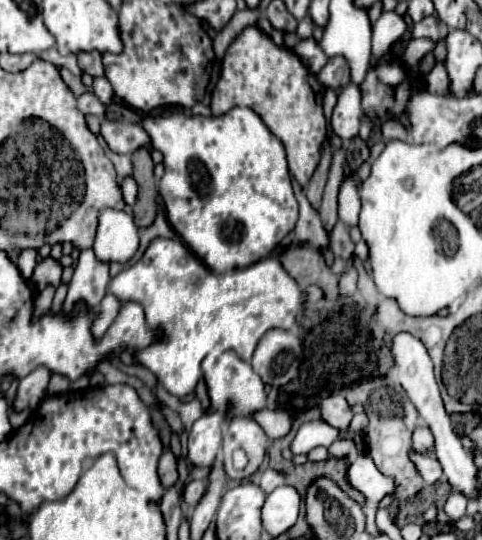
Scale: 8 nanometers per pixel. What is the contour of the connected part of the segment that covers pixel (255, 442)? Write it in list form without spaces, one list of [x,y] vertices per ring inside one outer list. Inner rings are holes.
[[[249,417],[231,419],[227,433],[223,437],[223,455],[225,455],[223,467],[225,467],[227,477],[237,479],[237,481],[249,479],[259,469],[259,465],[263,463],[267,449],[269,449],[269,439],[267,439],[267,435],[259,423],[255,423]],[[237,447],[243,447],[249,455],[249,465],[243,471],[233,469],[233,463],[231,463],[231,453]]]

